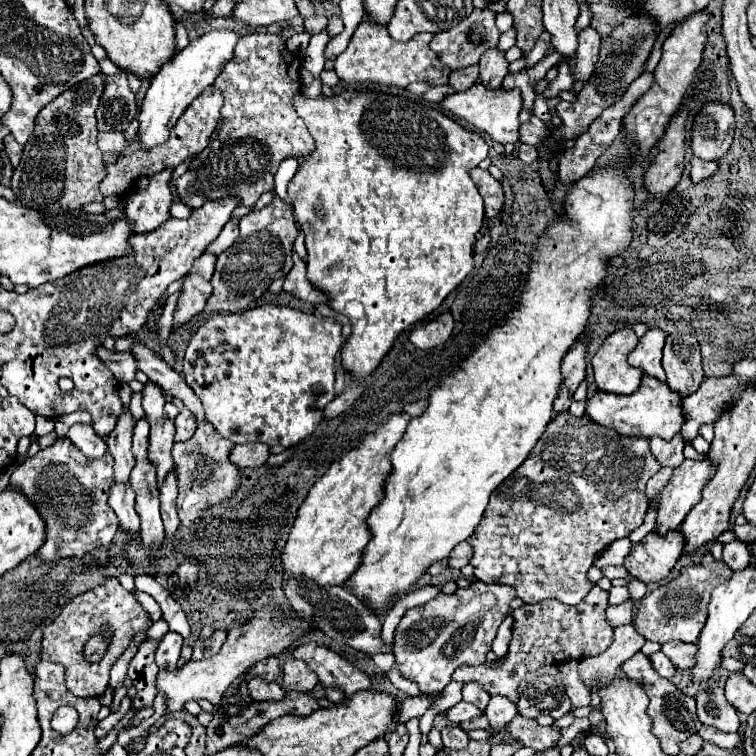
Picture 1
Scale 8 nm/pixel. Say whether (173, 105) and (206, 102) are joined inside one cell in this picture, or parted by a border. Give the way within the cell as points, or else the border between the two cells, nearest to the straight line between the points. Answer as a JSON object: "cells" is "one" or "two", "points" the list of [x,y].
{"cells":"two","points":[[164,144],[170,137],[170,132],[180,119],[180,116],[186,111],[186,108],[207,87],[214,85]]}

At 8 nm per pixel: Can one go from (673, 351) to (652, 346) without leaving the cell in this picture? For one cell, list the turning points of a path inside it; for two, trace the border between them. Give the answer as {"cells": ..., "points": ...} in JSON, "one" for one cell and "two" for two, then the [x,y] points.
{"cells":"two","points":[[666,381],[666,373],[661,361],[663,358],[663,349],[665,346],[667,335]]}

